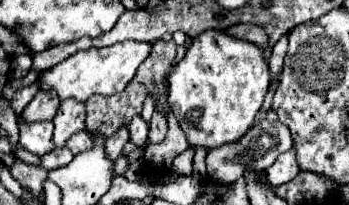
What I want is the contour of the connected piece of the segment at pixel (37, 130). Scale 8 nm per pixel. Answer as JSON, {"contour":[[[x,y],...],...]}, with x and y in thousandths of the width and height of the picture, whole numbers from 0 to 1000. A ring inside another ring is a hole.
{"contour":[[[52,580],[52,620],[57,620],[57,707],[74,737],[120,766],[155,727],[155,698],[149,698],[155,600],[149,590],[80,600],[80,590]]]}

